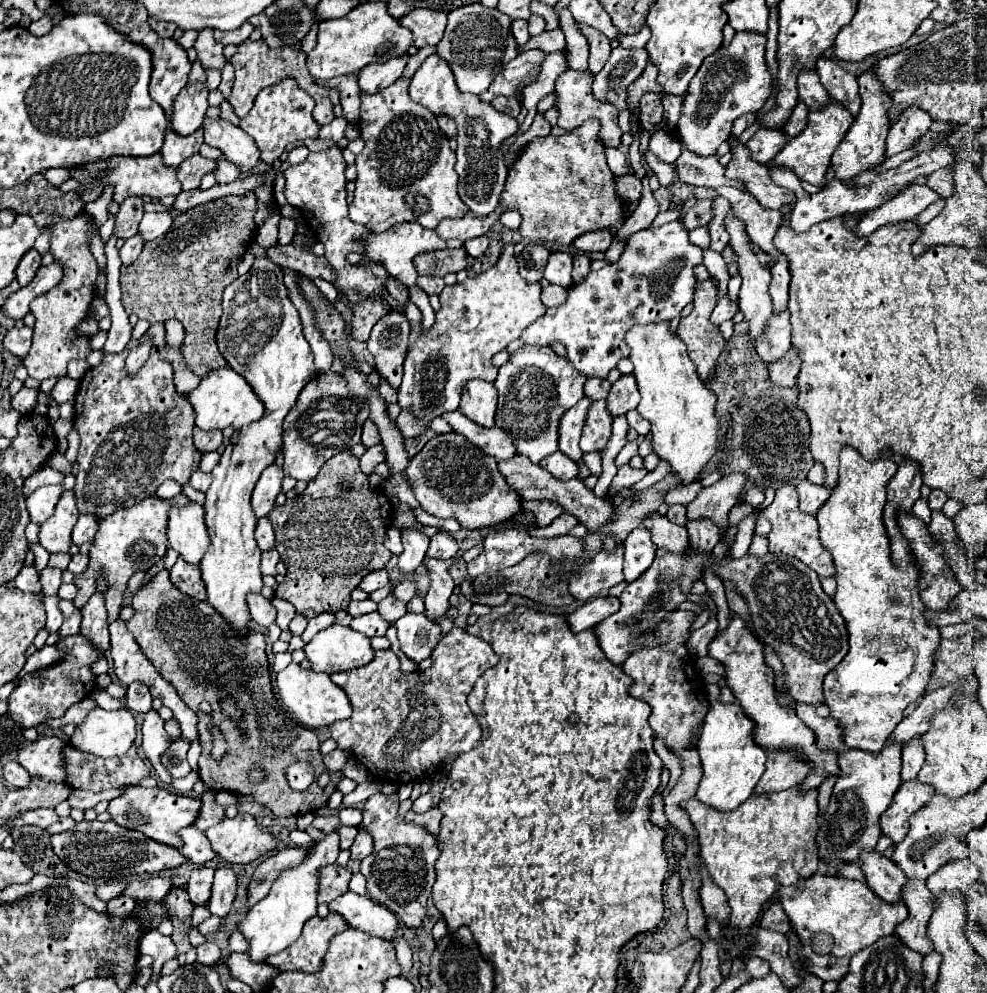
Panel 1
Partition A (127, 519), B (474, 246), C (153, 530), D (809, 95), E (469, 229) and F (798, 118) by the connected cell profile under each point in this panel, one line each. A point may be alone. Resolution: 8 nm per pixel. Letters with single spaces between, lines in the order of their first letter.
A C
B
D
E
F

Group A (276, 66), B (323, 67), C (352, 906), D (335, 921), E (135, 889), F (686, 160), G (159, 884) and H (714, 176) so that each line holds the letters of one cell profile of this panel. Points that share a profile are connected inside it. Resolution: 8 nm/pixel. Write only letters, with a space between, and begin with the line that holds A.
A
B
C
D
E G
F H

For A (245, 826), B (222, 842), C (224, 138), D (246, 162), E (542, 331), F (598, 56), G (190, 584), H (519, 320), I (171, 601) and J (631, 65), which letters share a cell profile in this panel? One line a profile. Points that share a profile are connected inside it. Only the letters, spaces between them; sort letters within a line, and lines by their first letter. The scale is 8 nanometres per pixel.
A B
C D
E
F
G
H
I
J

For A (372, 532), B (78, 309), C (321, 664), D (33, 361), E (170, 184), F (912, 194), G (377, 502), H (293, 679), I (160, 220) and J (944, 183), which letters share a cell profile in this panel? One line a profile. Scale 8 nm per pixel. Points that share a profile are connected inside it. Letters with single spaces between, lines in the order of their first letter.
A G
B D
C
E
F
H
I
J

